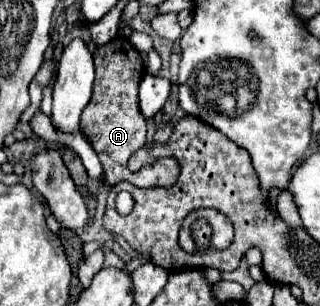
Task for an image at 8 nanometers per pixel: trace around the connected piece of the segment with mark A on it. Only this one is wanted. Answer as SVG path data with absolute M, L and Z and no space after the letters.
M114 38L112 42L100 46L94 54L94 66L96 66L96 80L94 80L94 92L92 92L92 100L88 102L88 106L82 112L82 120L80 120L80 132L90 140L90 144L94 146L96 154L100 156L100 162L104 166L104 178L108 186L114 186L120 180L126 180L140 188L148 188L152 186L142 186L142 182L136 182L134 176L138 173L130 172L126 168L128 158L146 144L146 120L144 116L140 116L140 106L138 106L138 84L144 76L142 70L142 60L140 54L132 48L132 44L128 44L128 40L124 38Z

